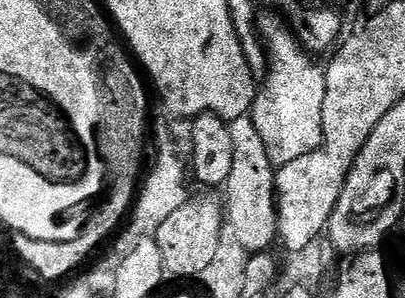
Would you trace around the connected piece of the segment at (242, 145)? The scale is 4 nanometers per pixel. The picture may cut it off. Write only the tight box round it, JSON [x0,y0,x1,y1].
[222,114,277,253]

